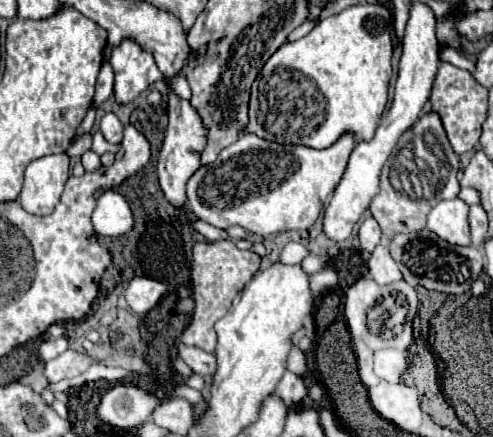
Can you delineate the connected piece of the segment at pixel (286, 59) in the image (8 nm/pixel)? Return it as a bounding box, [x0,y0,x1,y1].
[246,4,392,148]

